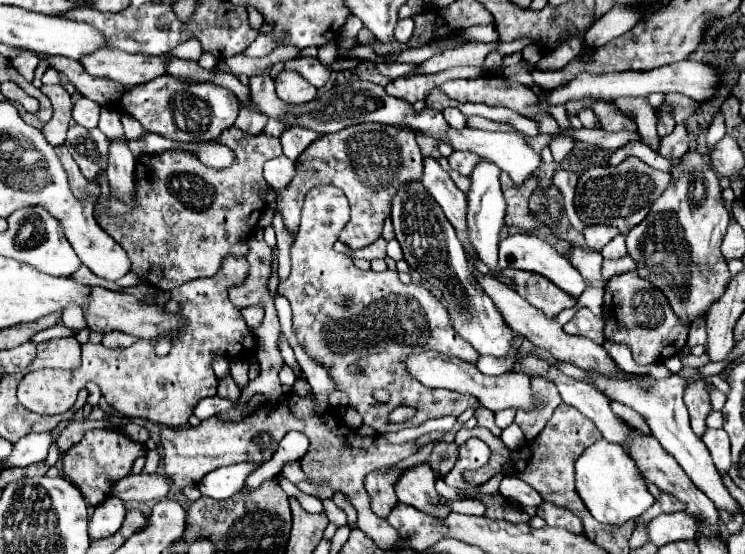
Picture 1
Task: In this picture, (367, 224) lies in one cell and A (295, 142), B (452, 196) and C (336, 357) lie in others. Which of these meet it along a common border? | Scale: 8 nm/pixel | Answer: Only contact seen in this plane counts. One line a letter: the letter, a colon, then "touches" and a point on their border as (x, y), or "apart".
A: touches (307, 146)
B: touches (423, 168)
C: touches (343, 194)

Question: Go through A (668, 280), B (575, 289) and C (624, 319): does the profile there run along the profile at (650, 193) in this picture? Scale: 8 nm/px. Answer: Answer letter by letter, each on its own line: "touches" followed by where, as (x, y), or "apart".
A: touches (652, 203)
B: apart
C: apart

